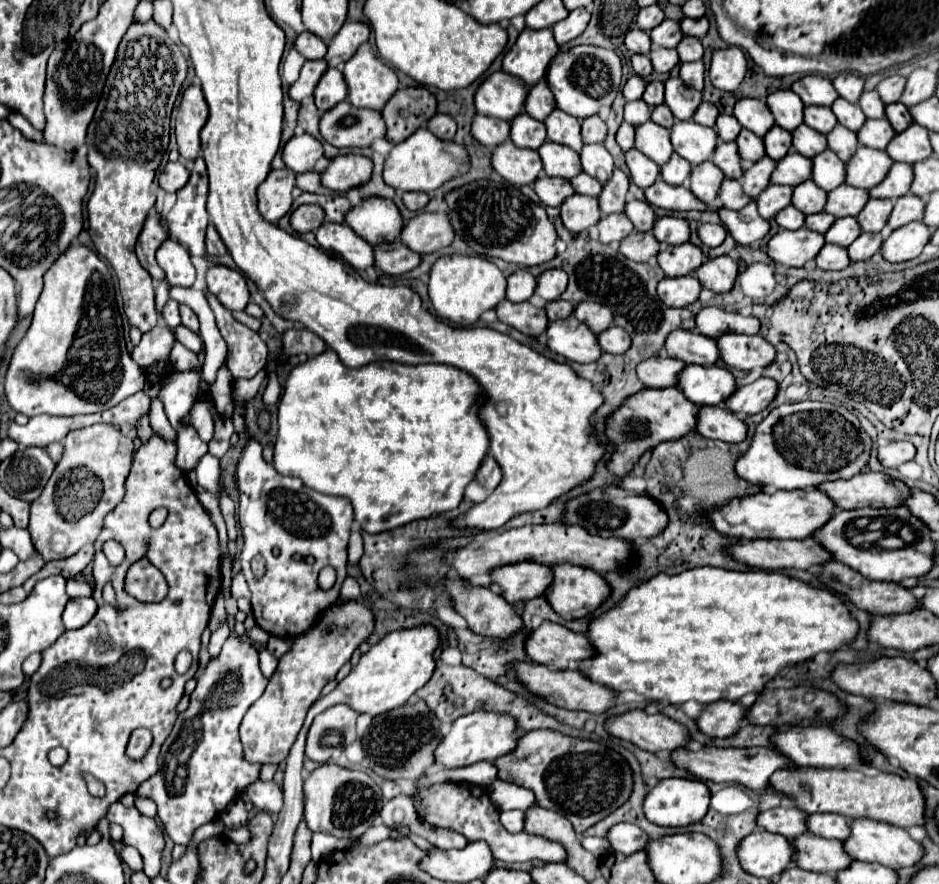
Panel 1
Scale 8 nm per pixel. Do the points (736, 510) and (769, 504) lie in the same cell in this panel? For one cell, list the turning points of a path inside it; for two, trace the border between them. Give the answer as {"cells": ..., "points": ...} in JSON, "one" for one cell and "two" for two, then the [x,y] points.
{"cells":"one","points":[[775,508]]}

